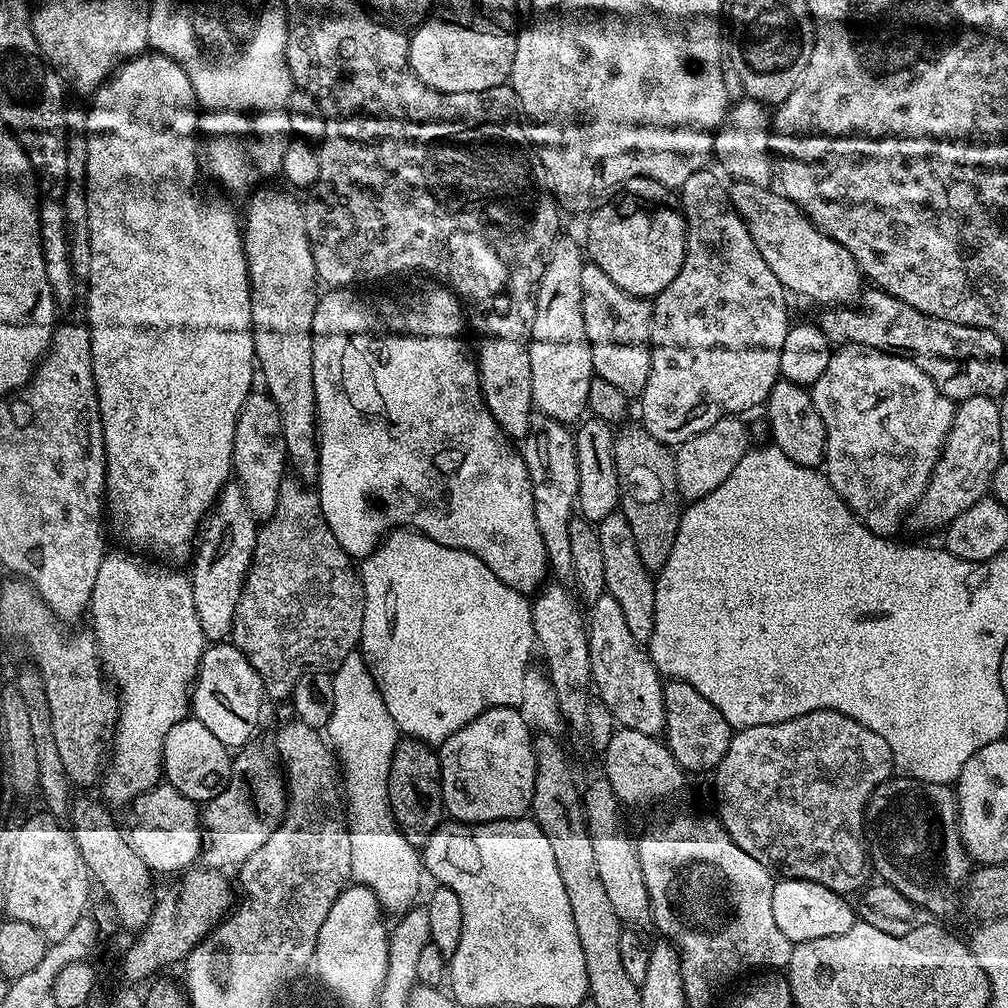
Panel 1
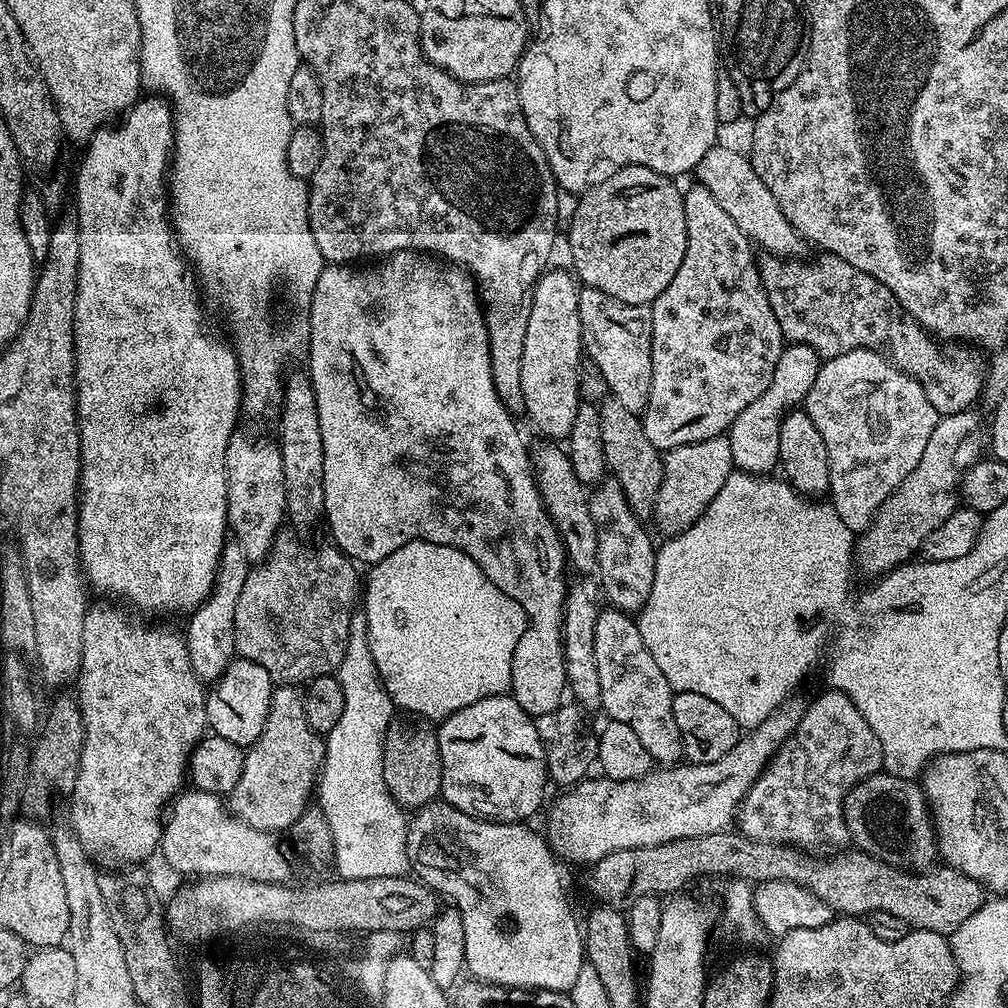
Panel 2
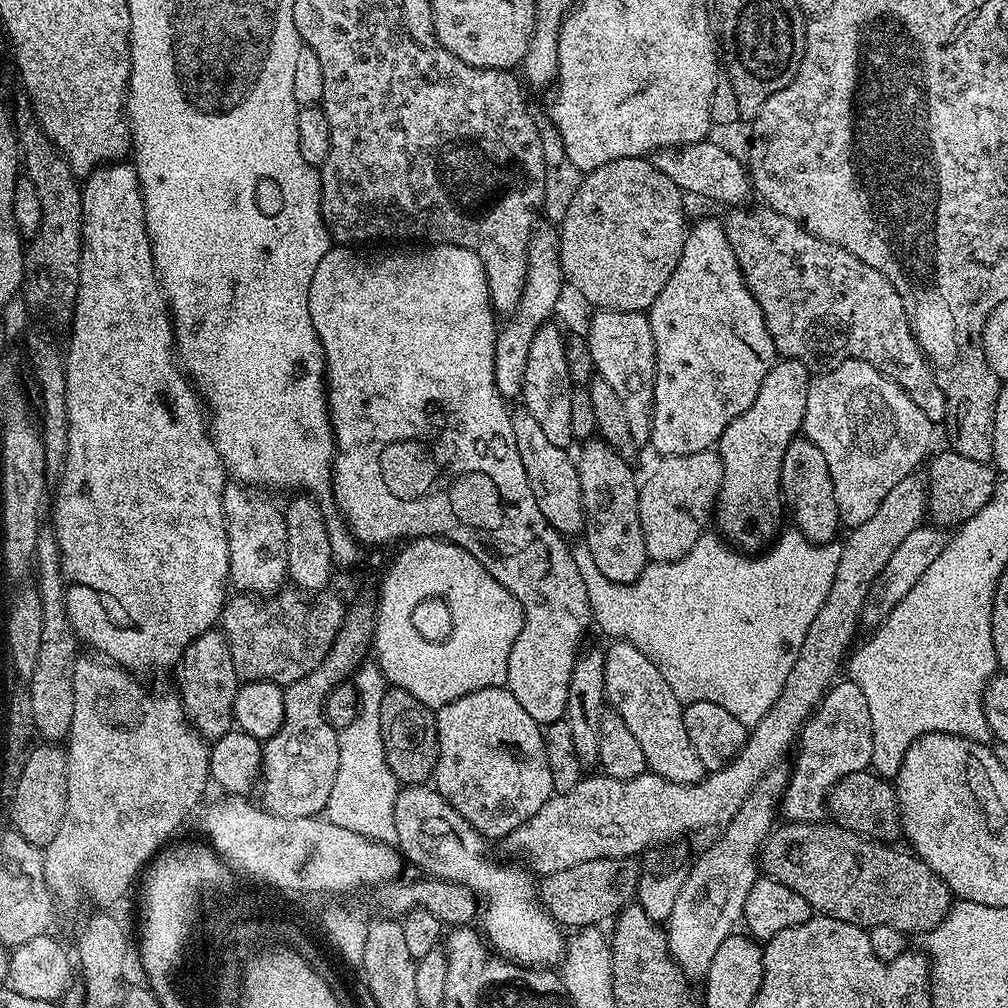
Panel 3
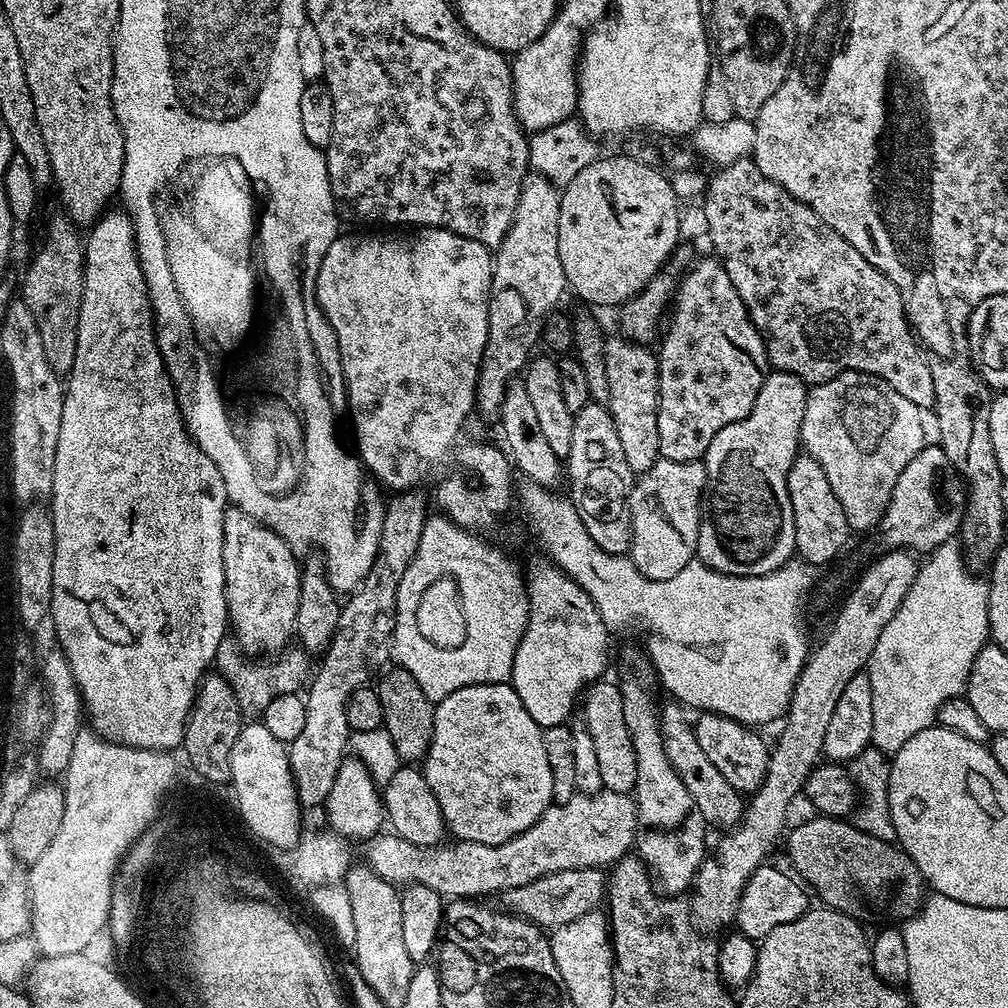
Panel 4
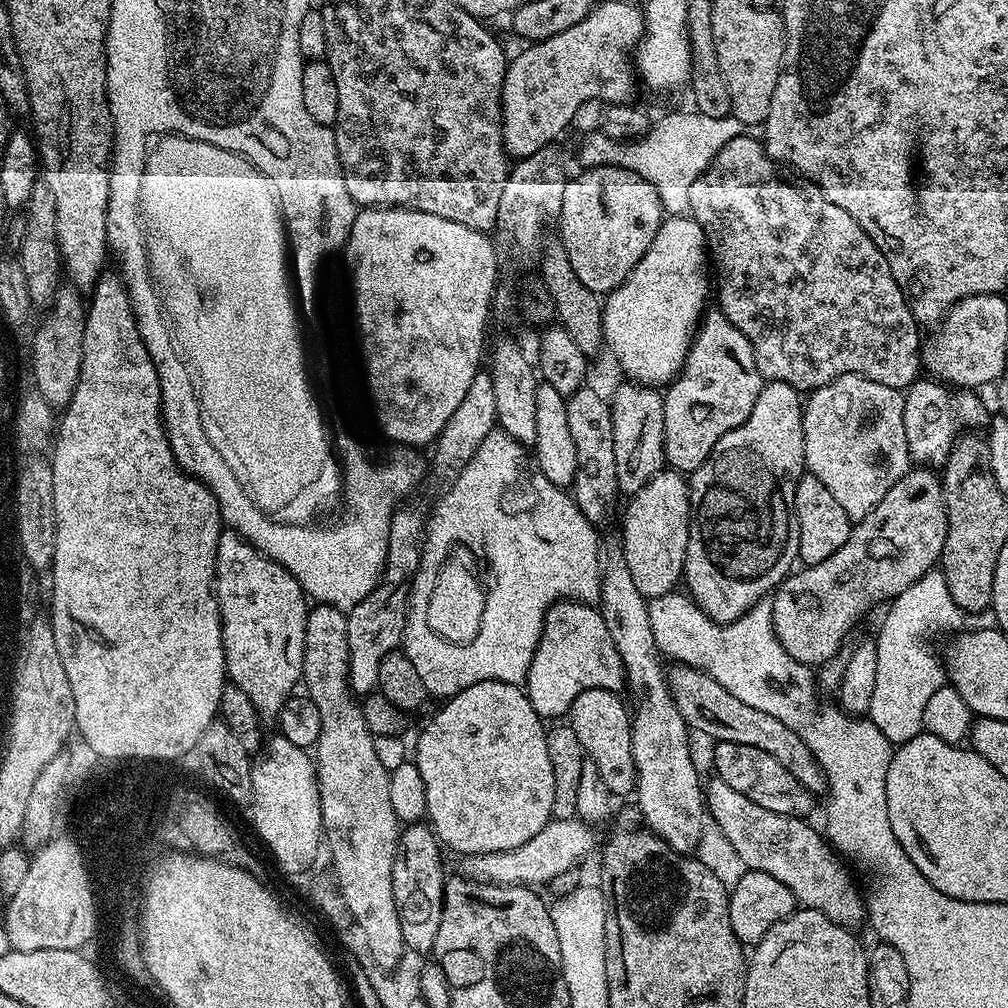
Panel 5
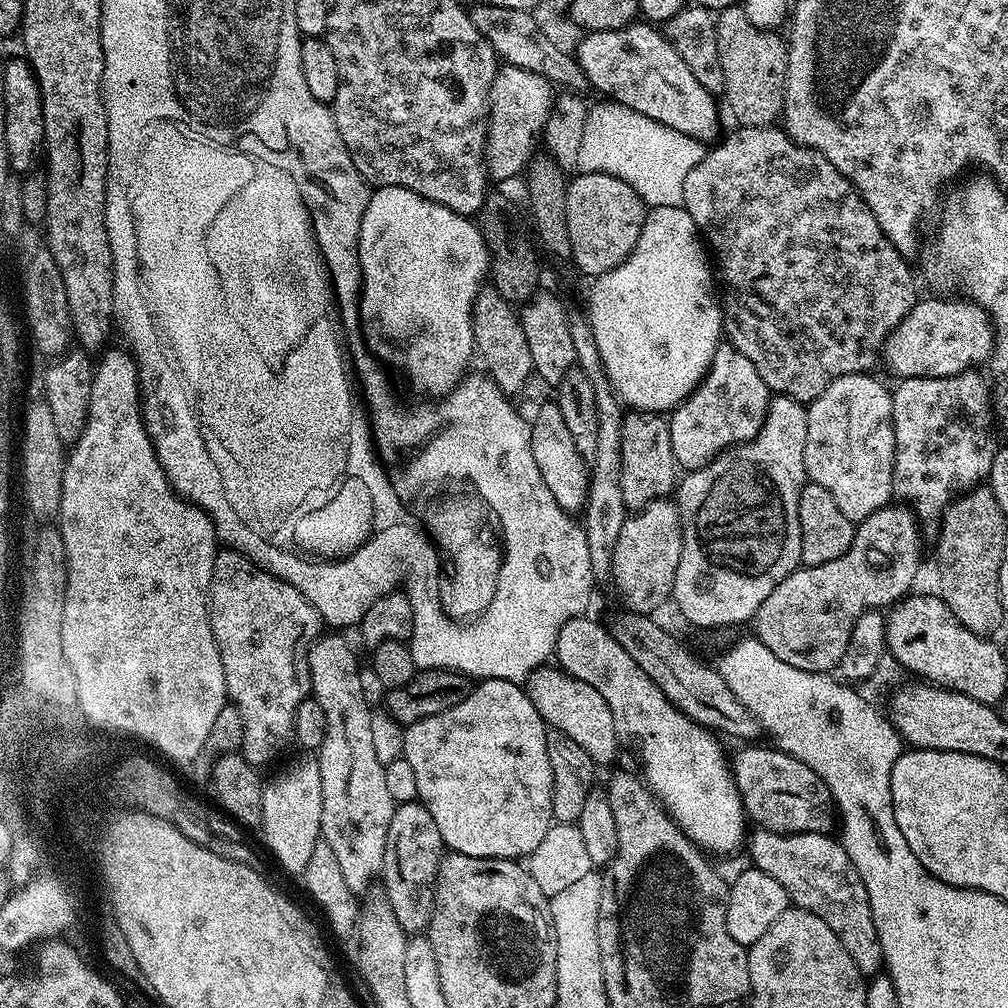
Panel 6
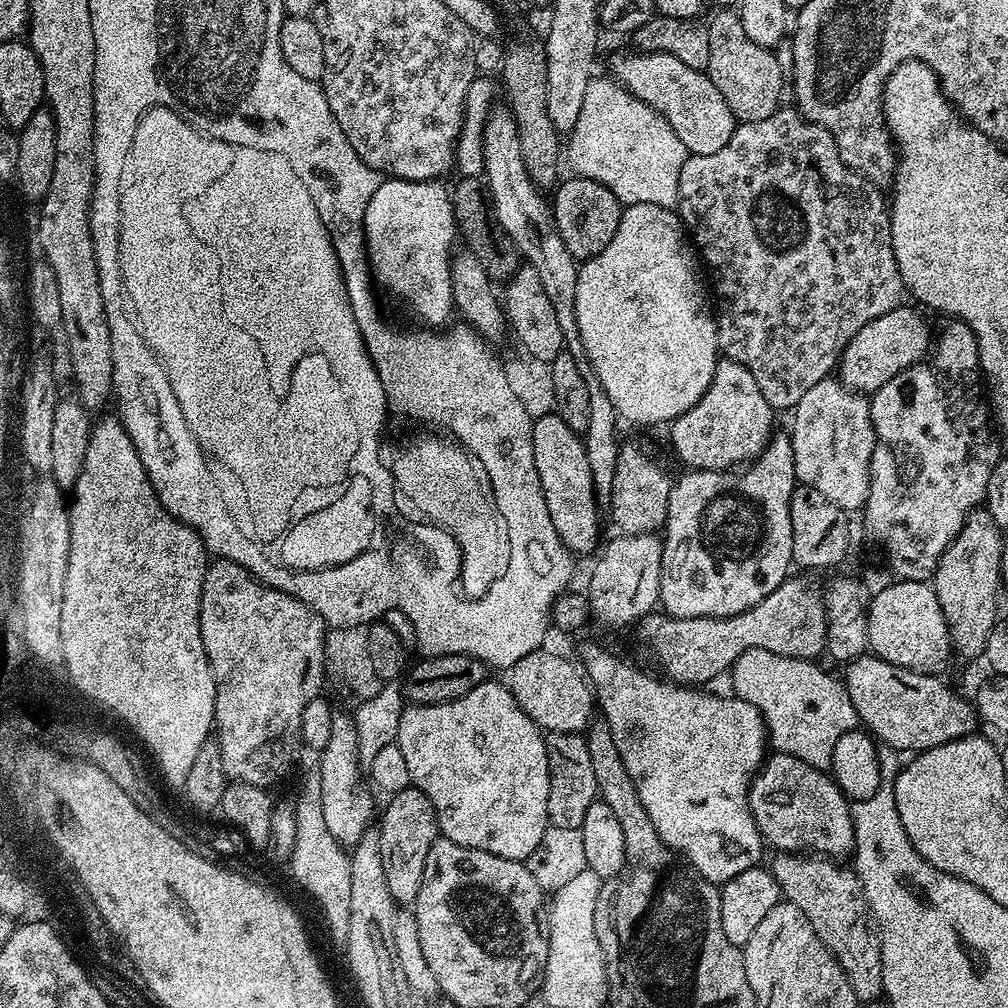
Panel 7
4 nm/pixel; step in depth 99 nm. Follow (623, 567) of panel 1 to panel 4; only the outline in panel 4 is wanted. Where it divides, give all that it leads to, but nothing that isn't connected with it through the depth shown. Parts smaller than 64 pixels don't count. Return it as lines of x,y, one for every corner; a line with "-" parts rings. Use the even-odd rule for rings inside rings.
589,402
575,412
574,435
570,441
570,454
566,458
566,484
567,480
572,491
571,502
578,510
578,518
582,518
582,526
586,526
586,534
590,534
590,538
594,538
596,545
606,550
606,554
625,555
632,547
632,517
628,514
628,499
632,493
634,474
618,439
618,426
614,426
614,418
605,405

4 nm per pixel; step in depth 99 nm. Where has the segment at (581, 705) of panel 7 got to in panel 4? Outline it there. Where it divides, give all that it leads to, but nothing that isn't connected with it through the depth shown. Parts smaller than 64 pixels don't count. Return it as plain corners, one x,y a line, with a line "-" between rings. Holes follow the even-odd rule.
601,678
587,689
582,700
584,713
582,719
598,754
598,767
602,773
602,782
610,792
635,793
638,782
638,758
634,758
634,742
626,726
626,714
622,706
622,694
619,683
612,684
607,678

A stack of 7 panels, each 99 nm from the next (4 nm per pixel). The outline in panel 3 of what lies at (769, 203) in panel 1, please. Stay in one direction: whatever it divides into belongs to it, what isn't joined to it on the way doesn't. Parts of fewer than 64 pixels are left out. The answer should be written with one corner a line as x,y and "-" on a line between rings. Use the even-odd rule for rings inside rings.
715,139
700,140
697,144
685,144
678,148
661,148
658,152
651,153
650,161
658,170
662,170
662,174
666,174
666,178
670,178
670,182
674,182
674,186
678,186
681,192
696,196
705,196
708,200
717,200
720,204
732,204
728,206
740,206
745,203
744,200
753,191
750,173
746,167
745,161
740,160
736,156
731,156
726,149
720,144
715,144

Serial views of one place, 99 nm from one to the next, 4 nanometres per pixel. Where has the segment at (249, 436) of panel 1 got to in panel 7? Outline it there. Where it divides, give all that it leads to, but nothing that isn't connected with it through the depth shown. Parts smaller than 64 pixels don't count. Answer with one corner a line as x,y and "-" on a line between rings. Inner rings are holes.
219,558
213,559
208,565
204,581
202,582
202,598
200,599
200,629
202,630
202,646
208,655
208,661
212,663
212,673
216,679
216,701
214,702
214,739
220,746
220,765
224,775
229,781
237,784
249,784
258,786
265,790
272,790
275,784
280,784
292,772
296,759
302,753
302,741
300,738
300,727
302,726
302,710
316,696
321,695
325,690
326,681
325,659
324,659
324,637
326,625
322,617
308,607
304,602
296,600
288,593
279,592
274,588
257,580
238,562
230,562

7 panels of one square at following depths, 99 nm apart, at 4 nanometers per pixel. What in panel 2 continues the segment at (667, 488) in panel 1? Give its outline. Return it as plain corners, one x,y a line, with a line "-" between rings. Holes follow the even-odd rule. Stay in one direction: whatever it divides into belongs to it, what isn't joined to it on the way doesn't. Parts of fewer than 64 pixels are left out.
605,398
598,407
602,418
602,450
607,471
611,479
617,480
622,486
634,514
641,518
651,517
656,510
656,499
664,473
661,449
656,448
650,438
646,438
643,419
637,413
626,410
622,402

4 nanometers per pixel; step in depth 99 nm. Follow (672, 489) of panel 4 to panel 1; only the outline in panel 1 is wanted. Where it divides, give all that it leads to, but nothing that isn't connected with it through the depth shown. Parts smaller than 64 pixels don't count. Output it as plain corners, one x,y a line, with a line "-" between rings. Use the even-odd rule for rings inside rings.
724,416
710,430
694,434
675,449
676,457
676,491
685,501
701,500
710,490
718,490
738,462
750,451
750,428
743,424
740,416

